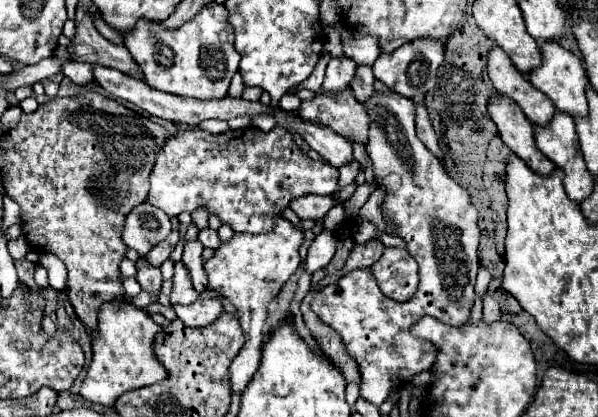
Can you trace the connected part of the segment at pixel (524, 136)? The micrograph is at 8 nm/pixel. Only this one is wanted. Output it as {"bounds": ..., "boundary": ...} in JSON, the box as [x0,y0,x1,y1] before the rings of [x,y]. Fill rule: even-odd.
{"bounds":[489,96,555,176],"boundary":[[[493,96],[489,100],[489,116],[497,124],[501,140],[517,154],[533,172],[541,176],[549,176],[555,170],[555,164],[547,160],[547,156],[541,154],[541,150],[535,146],[533,138],[533,124],[525,118],[521,108],[513,104],[507,96]]]}

